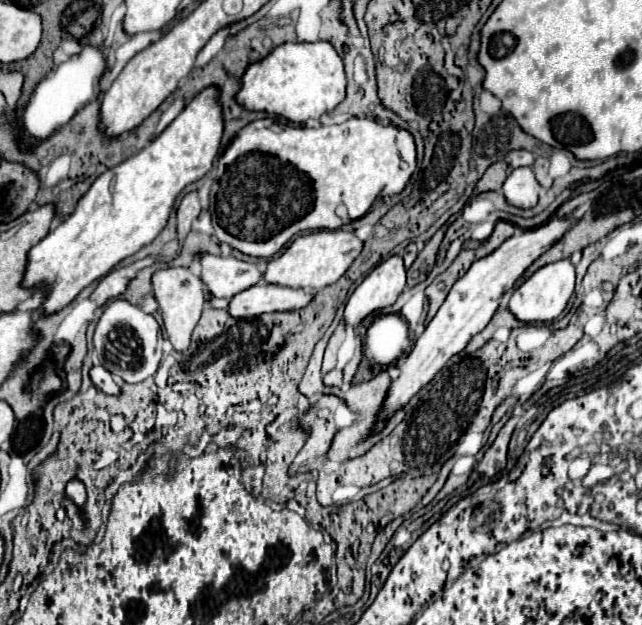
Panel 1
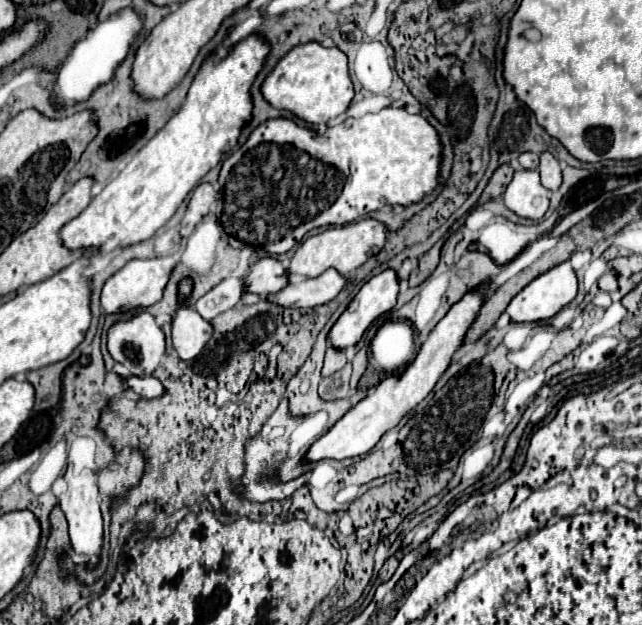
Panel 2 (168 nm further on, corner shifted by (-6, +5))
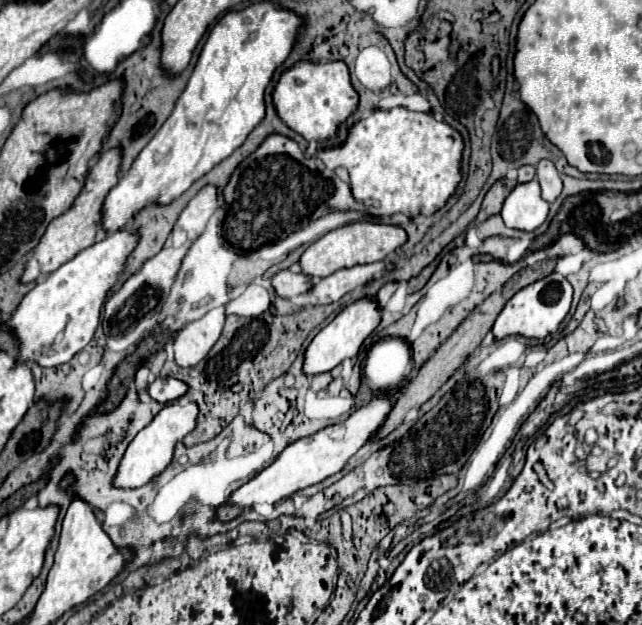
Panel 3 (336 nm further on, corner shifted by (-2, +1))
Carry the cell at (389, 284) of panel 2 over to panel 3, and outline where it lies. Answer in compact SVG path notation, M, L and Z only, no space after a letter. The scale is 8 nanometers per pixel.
M361 298L357 302L353 302L351 306L347 306L341 314L335 316L335 320L331 324L327 324L307 346L305 350L305 360L303 360L303 372L311 378L315 374L321 372L329 372L333 370L337 364L341 364L345 358L353 358L357 356L361 344L365 342L365 338L379 326L381 322L381 312L377 308L377 300L375 298Z

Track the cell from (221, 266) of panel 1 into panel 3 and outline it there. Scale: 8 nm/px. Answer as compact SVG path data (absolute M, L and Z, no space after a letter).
M281 270L279 274L273 276L273 288L281 298L293 298L297 294L309 292L313 286L311 276L303 272L291 272L291 270Z

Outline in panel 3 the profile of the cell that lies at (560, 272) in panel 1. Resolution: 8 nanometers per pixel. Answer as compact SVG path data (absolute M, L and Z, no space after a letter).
M555 272L533 282L533 284L529 284L529 286L525 286L503 306L501 314L497 316L493 330L491 330L495 340L501 340L505 336L525 336L525 338L543 340L545 336L557 332L559 324L563 322L563 318L569 312L571 296L573 296L571 284L565 280L565 276L555 274Z

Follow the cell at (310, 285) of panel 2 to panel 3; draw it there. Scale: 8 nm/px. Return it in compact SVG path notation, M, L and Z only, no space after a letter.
M373 262L373 264L361 264L361 266L337 270L331 276L323 278L321 282L313 284L311 294L319 300L319 304L331 304L343 298L347 292L371 282L383 270L385 270L385 262Z

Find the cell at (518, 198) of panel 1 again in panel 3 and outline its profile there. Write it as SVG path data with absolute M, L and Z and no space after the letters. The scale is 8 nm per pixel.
M537 180L517 184L515 190L507 196L501 210L505 226L523 232L537 230L547 220L547 214L549 214L549 202L541 198Z

